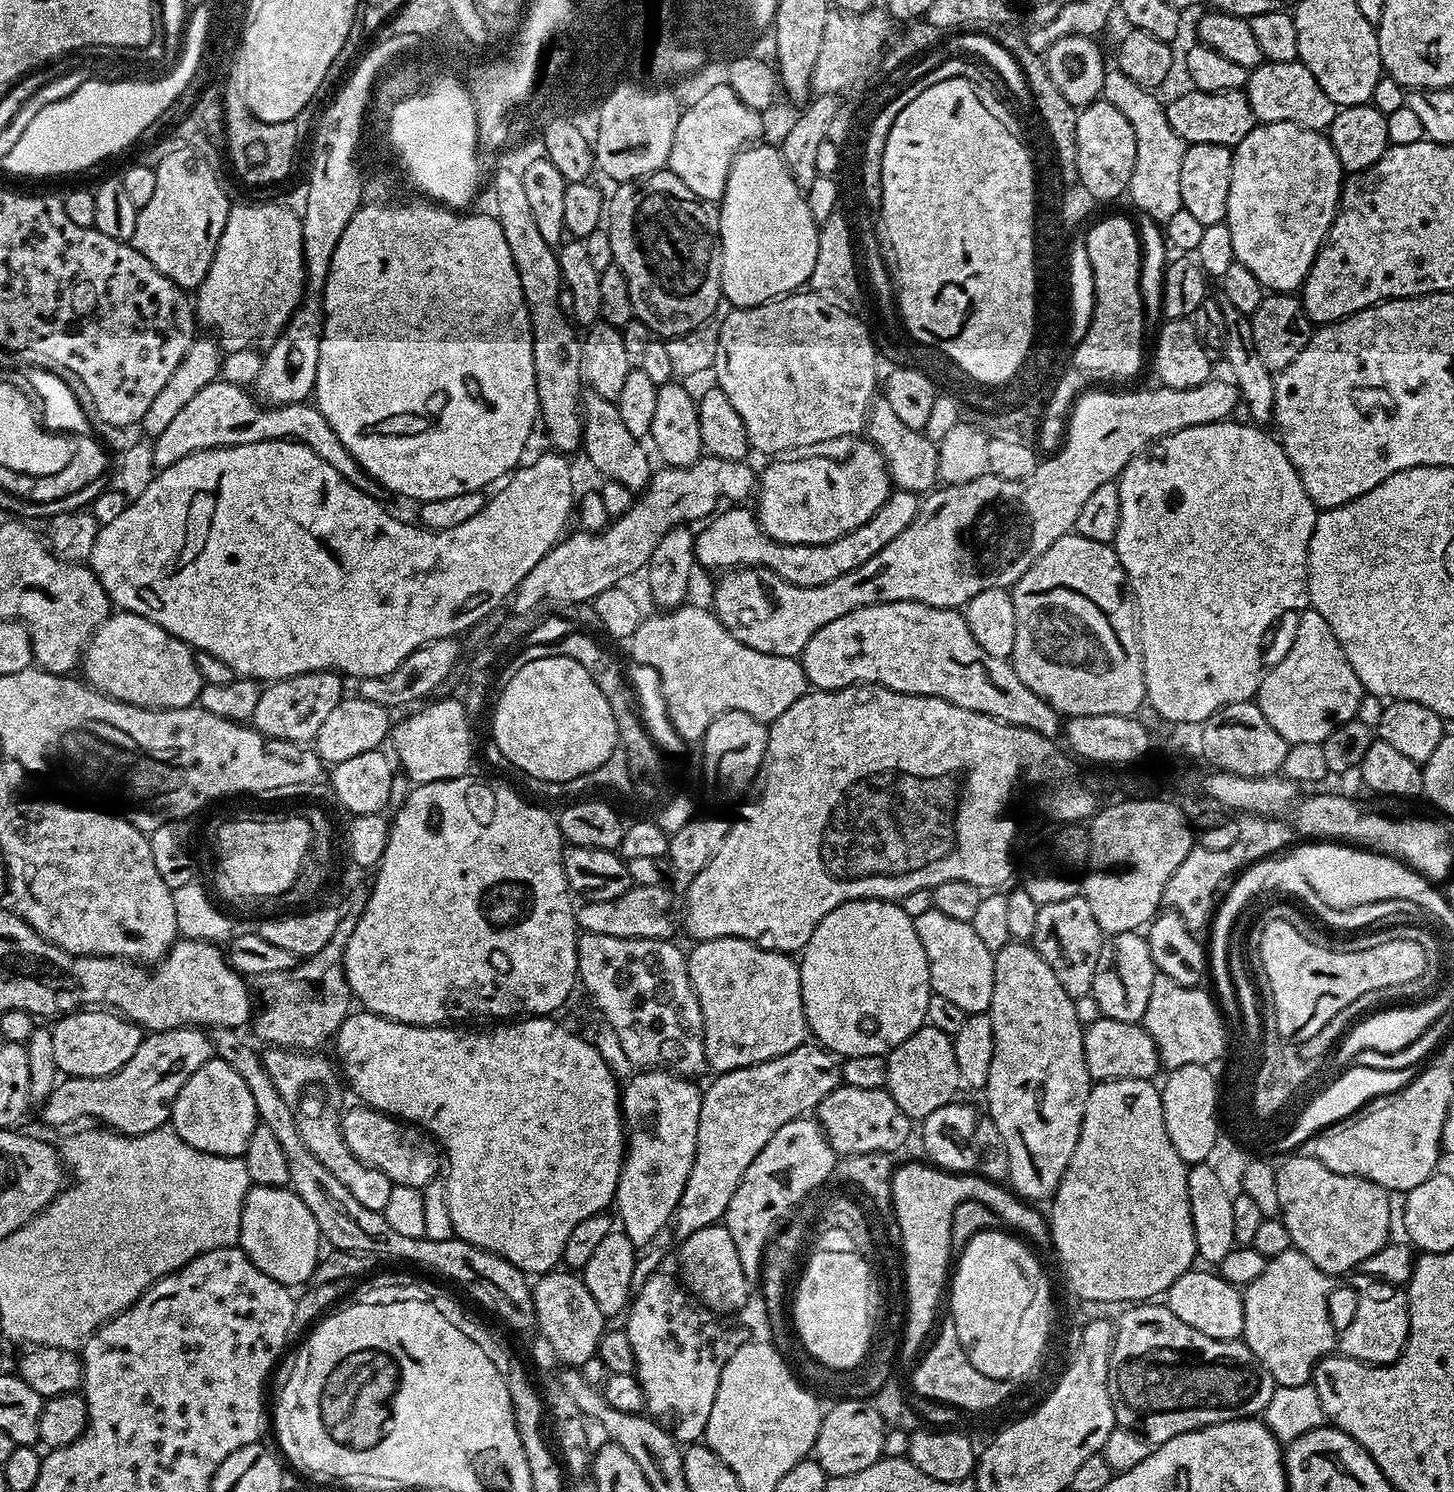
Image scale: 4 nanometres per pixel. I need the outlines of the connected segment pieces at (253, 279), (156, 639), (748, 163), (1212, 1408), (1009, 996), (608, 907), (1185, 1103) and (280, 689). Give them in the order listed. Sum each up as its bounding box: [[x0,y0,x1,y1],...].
[[194,204,306,353],[82,610,205,708],[718,143,818,308],[1108,1302,1277,1446],[986,942,1092,1202],[578,886,678,940],[1160,1064,1218,1166],[250,672,345,745]]

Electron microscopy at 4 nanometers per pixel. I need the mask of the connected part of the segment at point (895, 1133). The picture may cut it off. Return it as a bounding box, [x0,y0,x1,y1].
[834,1086,914,1154]

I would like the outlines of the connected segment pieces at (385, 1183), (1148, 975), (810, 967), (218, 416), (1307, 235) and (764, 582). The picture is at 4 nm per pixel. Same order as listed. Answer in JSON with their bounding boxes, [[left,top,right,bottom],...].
[[263,1048,393,1212],[1091,931,1157,1024],[798,900,930,1057],[154,379,384,497],[1226,122,1342,293],[712,378,1241,657]]

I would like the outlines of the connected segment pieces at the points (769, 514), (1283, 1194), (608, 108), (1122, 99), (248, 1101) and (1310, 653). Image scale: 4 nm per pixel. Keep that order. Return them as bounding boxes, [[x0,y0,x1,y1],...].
[[758,442,890,544],[1275,1154,1392,1274],[594,82,682,182],[1101,69,1187,224],[170,1058,257,1157],[1258,606,1364,744]]

